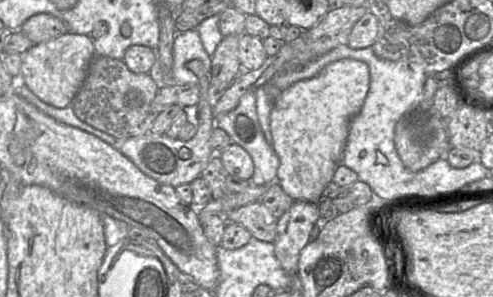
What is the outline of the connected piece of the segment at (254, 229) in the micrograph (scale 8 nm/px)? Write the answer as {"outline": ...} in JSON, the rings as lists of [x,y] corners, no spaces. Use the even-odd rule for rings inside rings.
{"outline":[[[259,201],[234,209],[225,216],[227,222],[243,226],[253,238],[274,243],[277,221]]]}

